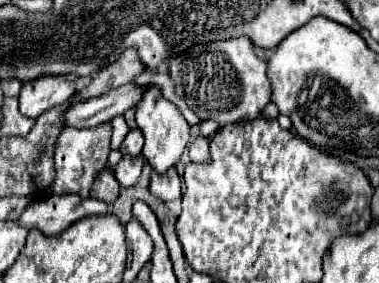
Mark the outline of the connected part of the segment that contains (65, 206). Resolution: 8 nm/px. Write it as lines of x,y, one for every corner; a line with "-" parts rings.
63,195
63,197
45,197
37,203
31,203
23,215
19,217
19,225
27,229
39,229
43,235
53,237
63,233
69,225
83,217
103,215
107,213
109,205
97,199
79,199
77,195

